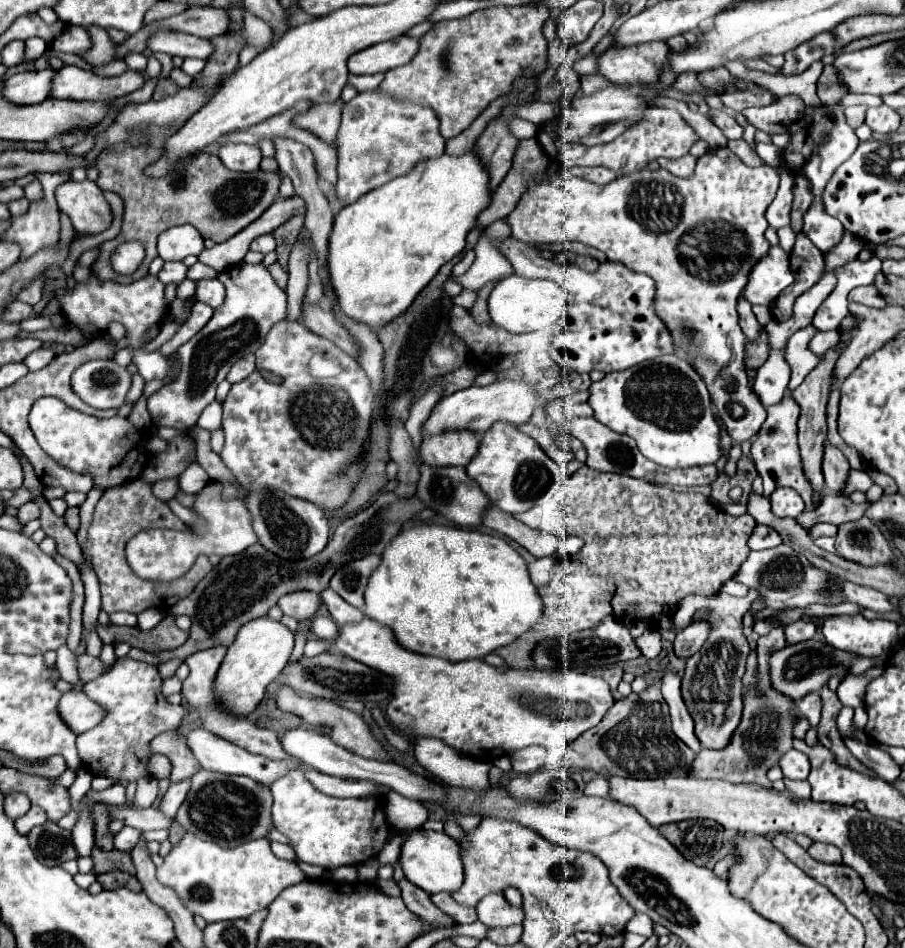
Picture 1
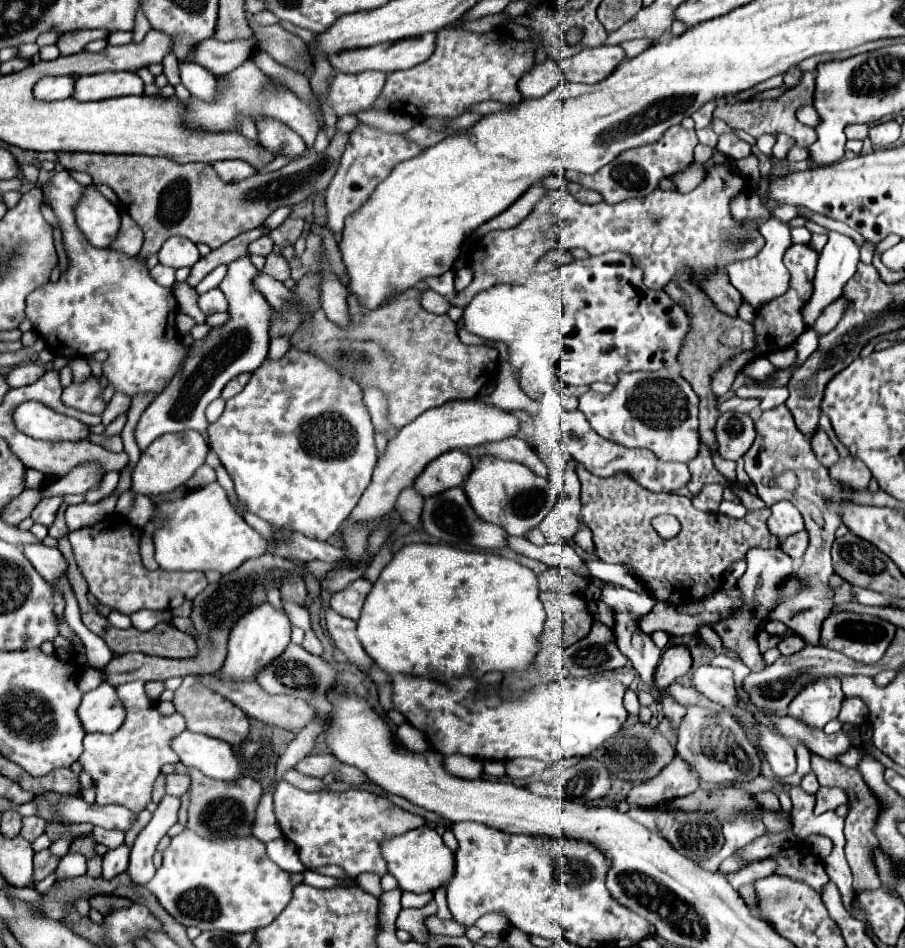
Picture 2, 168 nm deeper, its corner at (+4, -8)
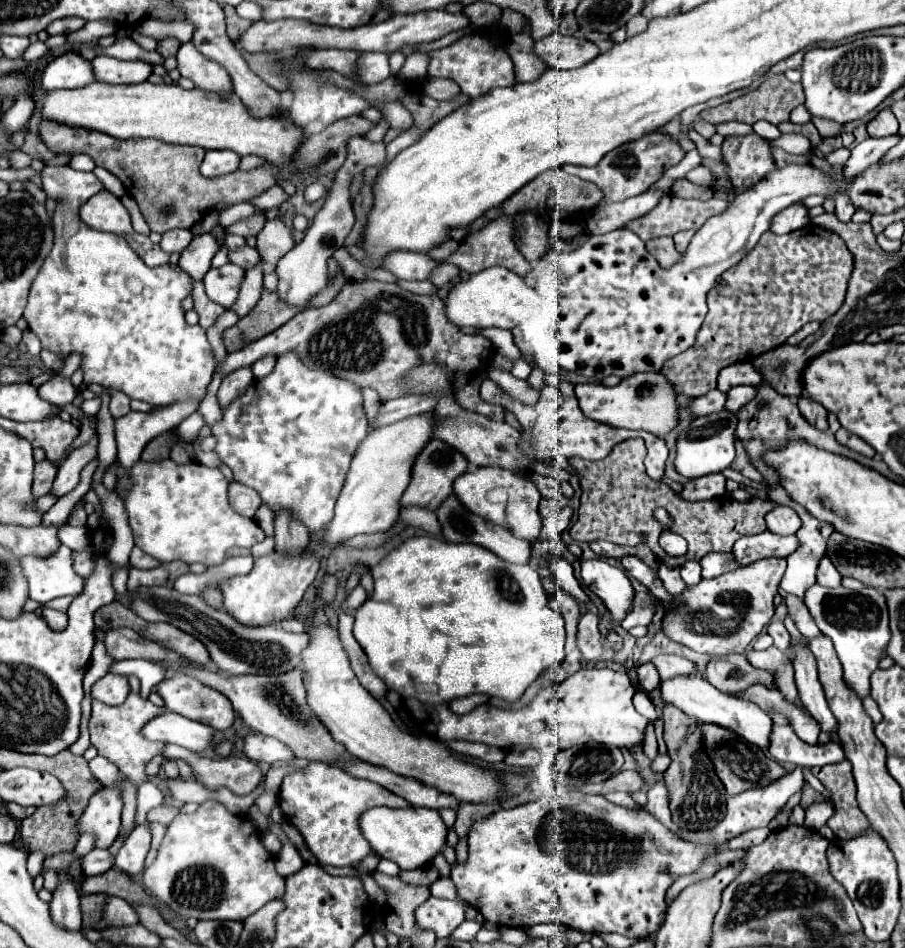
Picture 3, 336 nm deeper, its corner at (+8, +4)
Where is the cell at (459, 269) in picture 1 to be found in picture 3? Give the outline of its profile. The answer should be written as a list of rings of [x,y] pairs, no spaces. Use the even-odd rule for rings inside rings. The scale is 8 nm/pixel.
[[[439,264],[433,272],[431,272],[431,282],[437,286],[437,288],[441,288],[441,286],[445,286],[445,284],[449,284],[455,276],[459,276],[459,268],[457,266],[453,266],[453,264]]]

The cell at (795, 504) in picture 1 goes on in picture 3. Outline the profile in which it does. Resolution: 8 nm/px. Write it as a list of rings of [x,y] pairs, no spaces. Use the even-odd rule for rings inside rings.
[[[777,504],[767,516],[767,528],[769,532],[773,534],[779,534],[779,536],[789,536],[789,534],[795,534],[801,526],[801,520],[799,516],[795,514],[795,510],[791,506],[785,506],[785,504]]]

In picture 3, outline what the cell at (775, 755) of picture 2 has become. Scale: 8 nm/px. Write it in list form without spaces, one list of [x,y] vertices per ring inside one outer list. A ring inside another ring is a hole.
[[[689,674],[689,676],[675,676],[669,680],[661,680],[661,700],[667,704],[673,704],[681,708],[685,714],[691,714],[699,718],[705,724],[715,724],[723,726],[727,730],[733,730],[737,736],[745,738],[747,742],[767,748],[769,746],[769,734],[771,734],[771,718],[763,714],[763,710],[743,698],[721,694],[717,688],[713,688],[703,676],[699,674]]]

